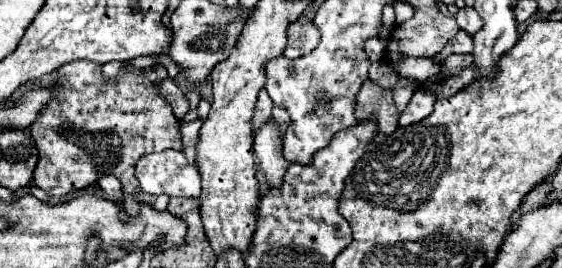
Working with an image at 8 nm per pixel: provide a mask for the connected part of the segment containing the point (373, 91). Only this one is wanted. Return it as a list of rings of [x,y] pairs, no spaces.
[[[367,79],[357,93],[355,117],[359,123],[363,119],[373,119],[377,123],[375,137],[391,135],[397,129],[397,117],[399,117],[391,89],[383,89],[375,81]]]

